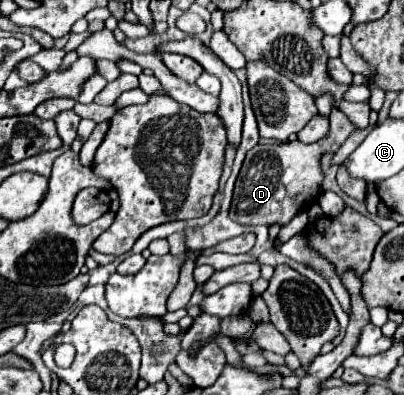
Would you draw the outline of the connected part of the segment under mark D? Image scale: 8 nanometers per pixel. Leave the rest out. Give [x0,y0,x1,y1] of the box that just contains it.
[230,112,356,224]

